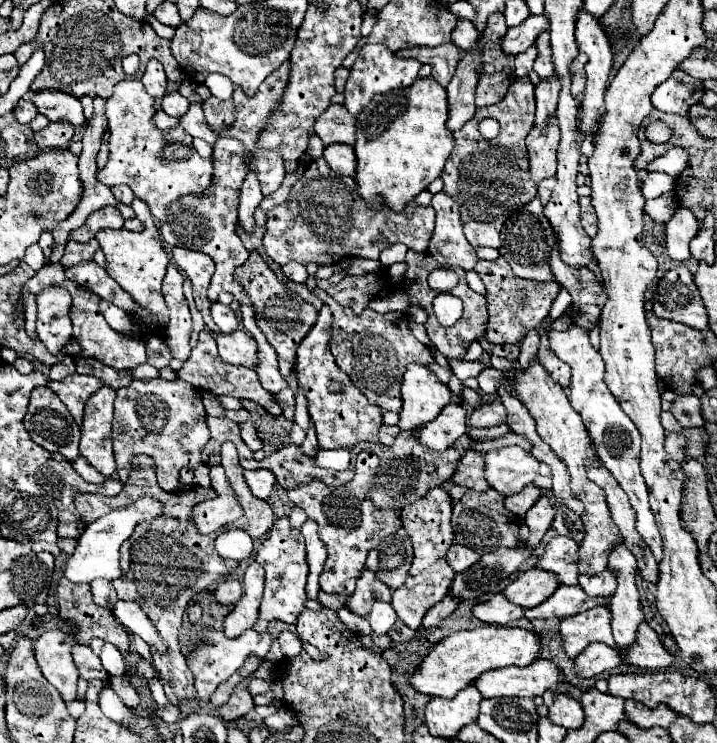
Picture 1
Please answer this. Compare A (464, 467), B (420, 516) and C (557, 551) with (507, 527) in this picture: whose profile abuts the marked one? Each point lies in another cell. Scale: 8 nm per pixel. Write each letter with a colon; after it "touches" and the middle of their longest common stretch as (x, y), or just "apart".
A: touches (478, 491)
B: touches (450, 523)
C: apart

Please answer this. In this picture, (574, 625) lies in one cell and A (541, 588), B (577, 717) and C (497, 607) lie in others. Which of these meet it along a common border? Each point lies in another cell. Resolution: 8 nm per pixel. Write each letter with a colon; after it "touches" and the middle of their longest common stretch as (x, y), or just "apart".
A: apart
B: apart
C: apart

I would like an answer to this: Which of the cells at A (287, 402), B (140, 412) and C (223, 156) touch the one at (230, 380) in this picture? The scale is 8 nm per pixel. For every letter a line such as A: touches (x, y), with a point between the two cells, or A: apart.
A: touches (278, 404)
B: touches (190, 384)
C: touches (260, 383)

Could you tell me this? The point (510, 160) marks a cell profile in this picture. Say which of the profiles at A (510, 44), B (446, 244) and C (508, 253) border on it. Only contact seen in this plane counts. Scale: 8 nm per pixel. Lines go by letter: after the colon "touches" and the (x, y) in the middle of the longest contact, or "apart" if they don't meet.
A: apart
B: touches (460, 218)
C: touches (509, 217)

